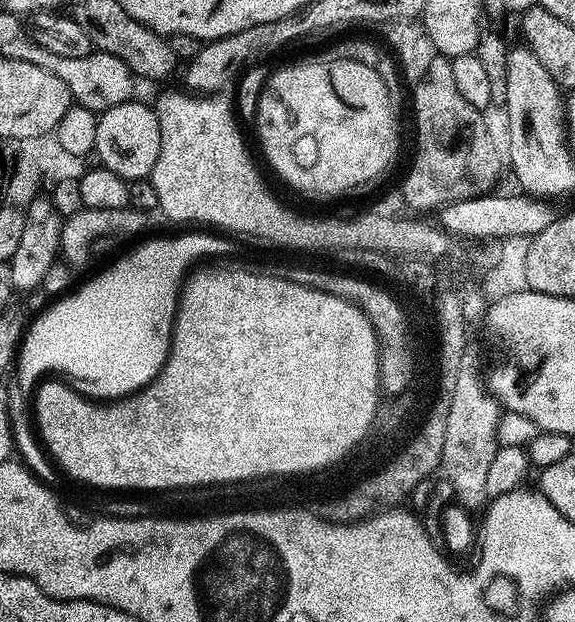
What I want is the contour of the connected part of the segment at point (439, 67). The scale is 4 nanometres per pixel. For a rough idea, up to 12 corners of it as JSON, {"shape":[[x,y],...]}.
{"shape":[[437,55],[413,88],[417,149],[404,203],[440,209],[457,174],[449,128],[485,136],[451,59]]}

